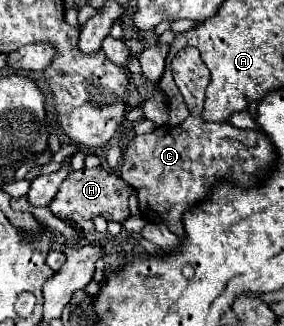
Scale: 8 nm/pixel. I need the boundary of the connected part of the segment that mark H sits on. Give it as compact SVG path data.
M84 167L80 171L72 171L72 175L68 175L68 179L64 179L64 183L60 185L60 189L56 193L56 199L48 207L60 219L82 225L84 235L88 235L94 231L92 217L96 217L96 215L102 215L108 221L124 223L130 215L128 195L130 195L130 185L124 179L120 179L116 173L110 173L102 167L98 167L98 169Z

